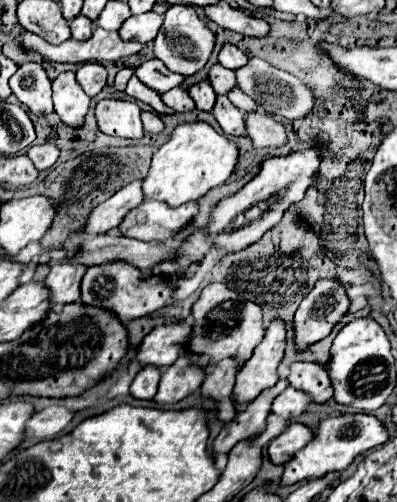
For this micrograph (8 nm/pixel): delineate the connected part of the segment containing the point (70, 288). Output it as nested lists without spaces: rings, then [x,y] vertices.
[[[56,262],[46,276],[44,286],[50,292],[50,310],[60,312],[64,304],[80,300],[80,280],[86,270],[76,270],[76,266],[68,266],[68,262]]]

